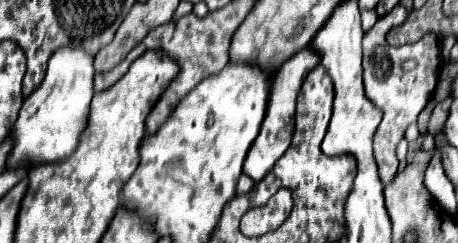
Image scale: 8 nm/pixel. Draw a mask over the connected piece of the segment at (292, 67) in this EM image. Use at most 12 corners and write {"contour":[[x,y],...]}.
{"contour":[[311,48],[291,56],[269,92],[265,124],[243,172],[259,182],[289,148]]}

